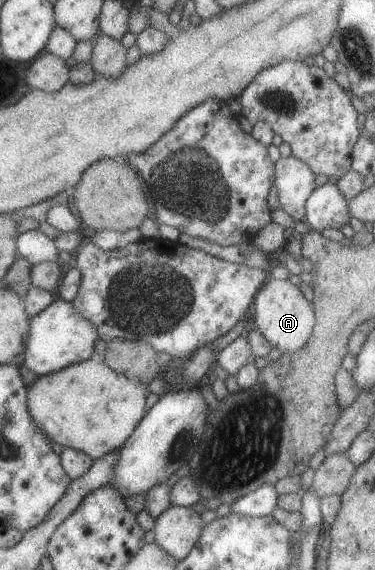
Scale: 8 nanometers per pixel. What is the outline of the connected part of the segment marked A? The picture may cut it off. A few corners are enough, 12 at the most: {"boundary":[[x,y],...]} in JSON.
{"boundary":[[268,277],[249,325],[279,352],[305,345],[314,309],[298,287]]}

